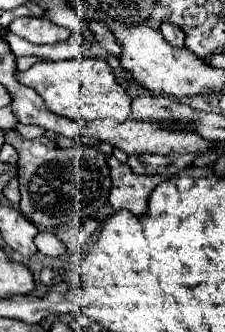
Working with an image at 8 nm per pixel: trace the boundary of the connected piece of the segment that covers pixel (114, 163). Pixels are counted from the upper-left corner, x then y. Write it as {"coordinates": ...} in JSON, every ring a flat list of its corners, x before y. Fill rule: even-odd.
{"coordinates":[[114,155,108,157,108,169,112,175,112,191,108,201,114,209,128,209,134,215,146,213,152,189,168,179,168,175,136,175]]}

